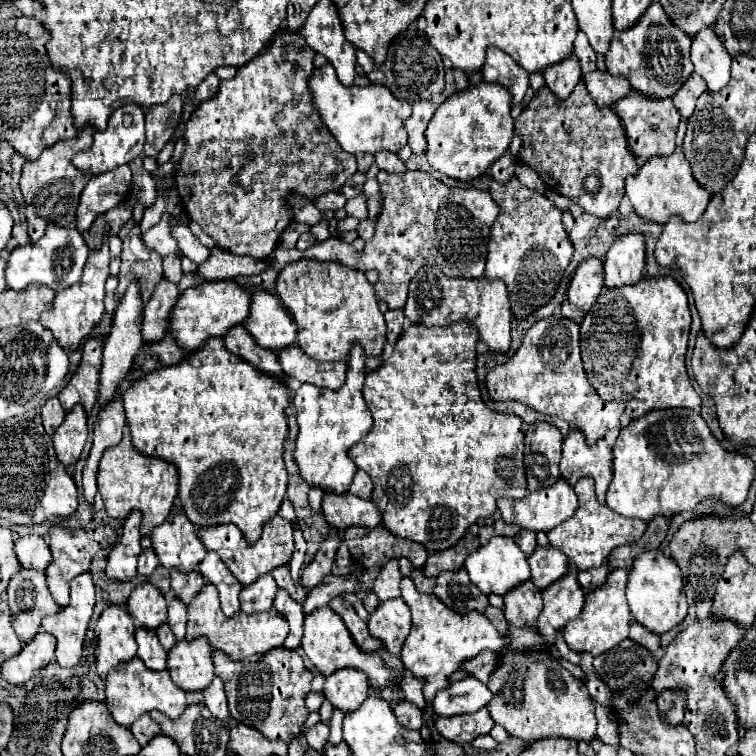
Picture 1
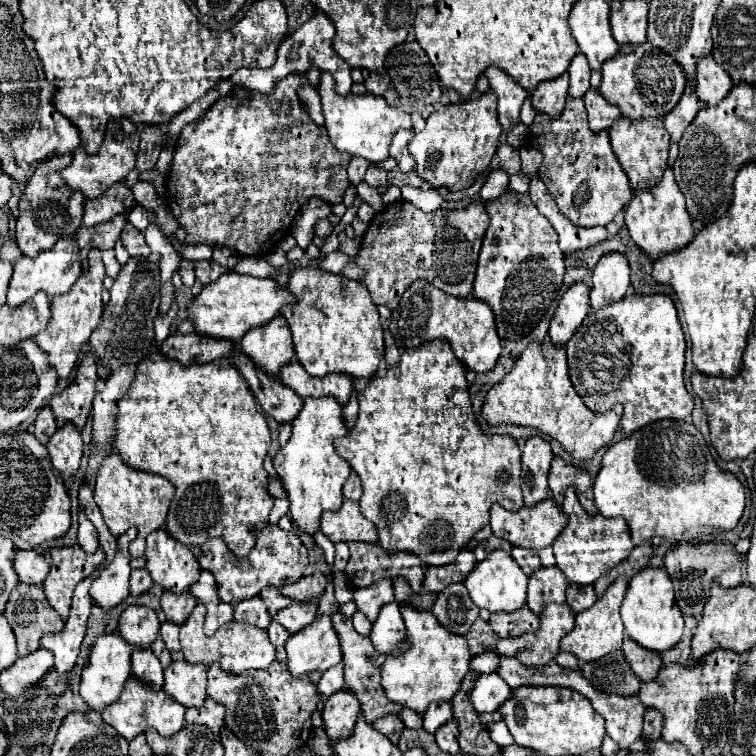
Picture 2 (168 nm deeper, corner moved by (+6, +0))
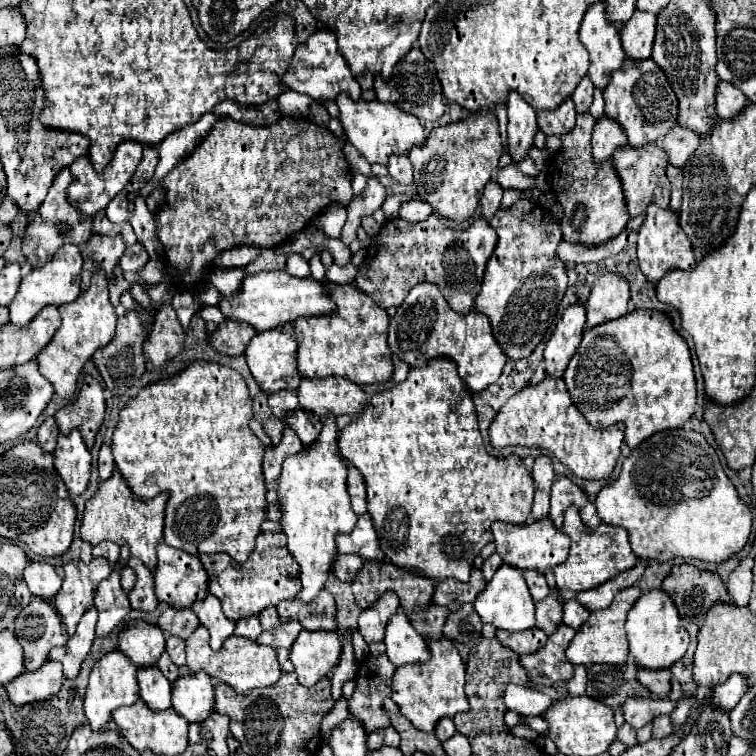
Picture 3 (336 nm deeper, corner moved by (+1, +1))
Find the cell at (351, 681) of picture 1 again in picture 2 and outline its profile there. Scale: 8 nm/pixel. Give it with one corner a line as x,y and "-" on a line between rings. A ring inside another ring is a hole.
339,690
325,700
323,706
323,726
333,742
351,734
351,728
361,712
359,700
349,690

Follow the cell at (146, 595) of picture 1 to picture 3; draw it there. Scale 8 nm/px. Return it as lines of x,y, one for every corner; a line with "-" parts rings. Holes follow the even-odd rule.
134,621
130,627
118,633
118,649
136,665
152,667
164,653
166,637
164,633
150,623

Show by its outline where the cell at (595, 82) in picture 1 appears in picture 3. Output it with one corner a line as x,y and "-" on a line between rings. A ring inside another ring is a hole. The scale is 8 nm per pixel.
608,117
598,119
594,125
594,133
592,133
594,163
602,165
620,147
626,147
624,131
620,131
620,127
616,127
616,123
612,123
612,119
608,119

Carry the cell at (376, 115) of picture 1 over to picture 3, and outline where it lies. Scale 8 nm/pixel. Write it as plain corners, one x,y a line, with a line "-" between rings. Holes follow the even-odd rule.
338,95
336,103
340,109
340,123
344,127
346,139
368,159
368,163
388,165
390,155
408,155
408,151
414,145
426,143
426,135
424,135
424,127
420,125
420,119
400,111
392,103
364,101
364,99
352,101
348,95

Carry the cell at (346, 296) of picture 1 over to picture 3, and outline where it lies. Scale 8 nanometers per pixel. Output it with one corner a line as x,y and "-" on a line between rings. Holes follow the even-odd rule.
334,285
330,291
332,301
338,305
338,311
334,315
322,315
322,317
300,317
294,321
294,333
298,341
298,373
304,379
312,377
346,377
358,385
380,385
392,379
392,351
388,347
388,313
378,307
370,295
358,291
354,285

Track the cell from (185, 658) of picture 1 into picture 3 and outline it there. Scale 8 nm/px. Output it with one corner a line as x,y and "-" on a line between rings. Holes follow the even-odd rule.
186,675
172,685
172,709
188,723
200,723
214,711
214,687
208,675

